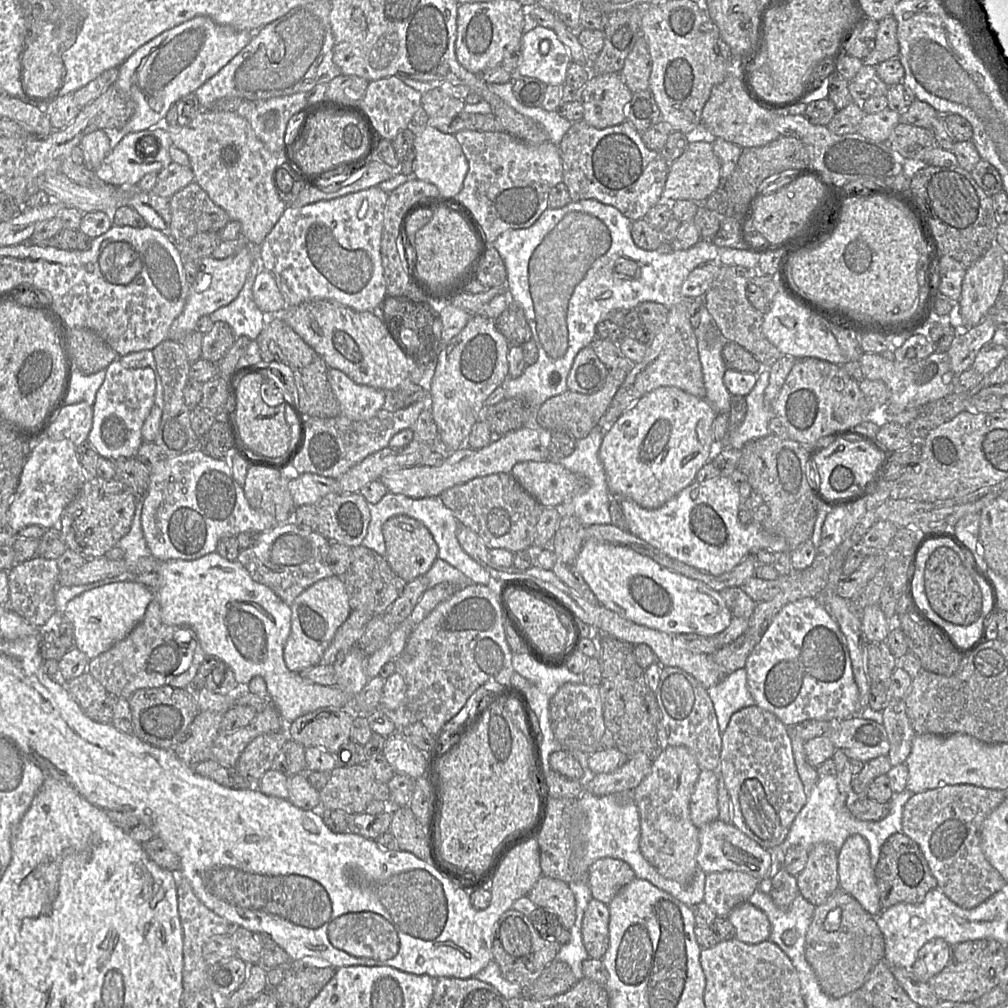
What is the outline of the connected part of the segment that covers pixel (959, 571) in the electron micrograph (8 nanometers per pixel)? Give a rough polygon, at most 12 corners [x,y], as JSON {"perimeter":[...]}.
{"perimeter":[[947,538],[928,541],[916,604],[962,650],[991,609],[985,582]]}

